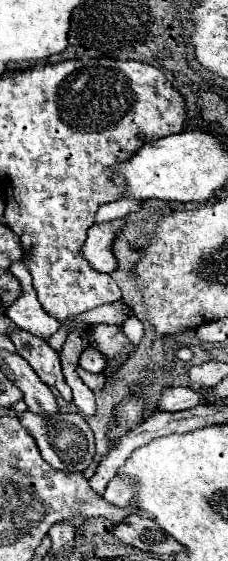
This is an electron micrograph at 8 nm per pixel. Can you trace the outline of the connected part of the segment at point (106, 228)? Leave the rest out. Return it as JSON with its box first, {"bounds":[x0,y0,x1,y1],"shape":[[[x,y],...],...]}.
{"bounds":[82,219,124,273],"shape":[[[116,219],[110,223],[92,225],[88,229],[88,237],[82,245],[84,259],[92,265],[92,269],[100,273],[112,273],[116,269],[116,259],[112,255],[112,241],[116,237],[116,231],[124,225],[124,219]]]}

